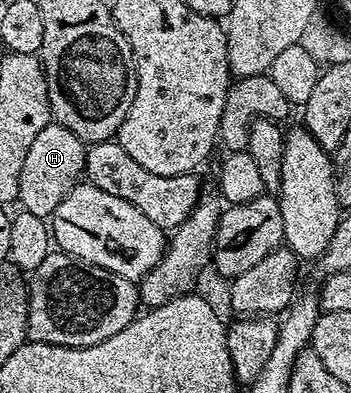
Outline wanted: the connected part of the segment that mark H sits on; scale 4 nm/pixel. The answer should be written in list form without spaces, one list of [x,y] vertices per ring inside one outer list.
[[[59,123],[41,124],[20,176],[19,204],[23,210],[32,212],[43,219],[51,218],[52,212],[70,195],[70,191],[81,180],[86,169],[86,145],[75,131]]]

